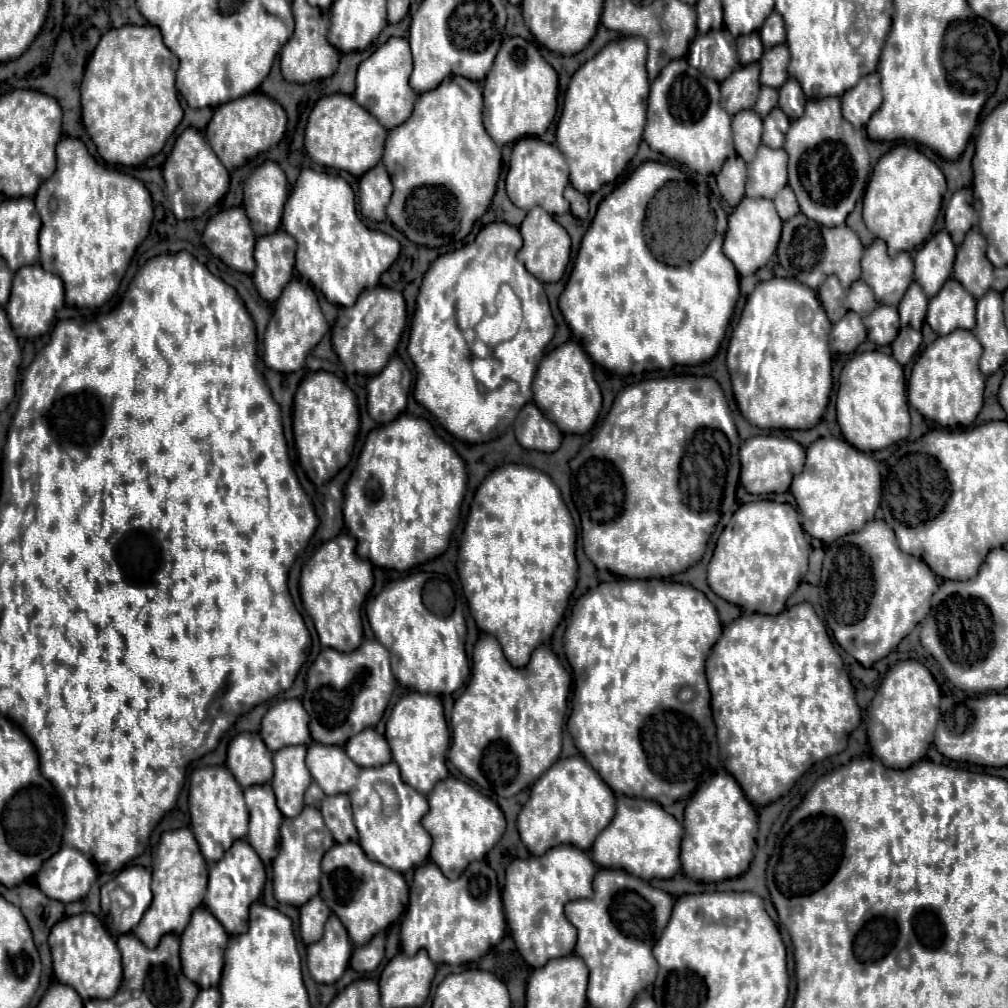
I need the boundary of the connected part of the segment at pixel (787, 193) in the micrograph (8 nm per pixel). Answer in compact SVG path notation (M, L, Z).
M786 185L786 189L782 189L778 193L778 197L774 199L774 205L778 209L778 215L782 217L782 221L788 221L790 217L794 217L800 209L798 209L798 201L794 197L794 191Z

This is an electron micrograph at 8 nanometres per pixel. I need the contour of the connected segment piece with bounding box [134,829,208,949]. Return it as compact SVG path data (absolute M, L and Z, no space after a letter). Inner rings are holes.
M174 829L162 833L152 864L152 903L134 929L134 935L150 949L154 949L154 945L158 945L160 937L164 937L166 933L180 935L190 921L190 913L202 905L206 893L206 877L206 861L198 849L192 831Z

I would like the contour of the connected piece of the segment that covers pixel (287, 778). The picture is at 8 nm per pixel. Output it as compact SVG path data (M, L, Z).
M292 745L274 753L274 779L278 809L284 817L296 817L304 809L304 791L312 783L306 769L306 745Z

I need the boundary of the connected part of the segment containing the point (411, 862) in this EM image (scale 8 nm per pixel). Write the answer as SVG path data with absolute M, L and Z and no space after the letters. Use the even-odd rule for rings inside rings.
M394 761L382 765L382 767L370 767L370 769L362 769L356 787L348 793L350 801L352 801L352 811L354 811L354 823L358 829L358 842L362 845L364 853L372 859L378 861L394 871L408 871L412 867L422 865L428 859L430 853L430 833L426 833L426 829L422 829L422 817L428 813L428 801L426 795L418 793L416 789L412 789L410 785L406 785L400 777L400 769ZM374 781L390 781L390 785L394 785L398 799L400 799L400 807L394 815L386 815L382 811L382 801L380 795L374 789Z

